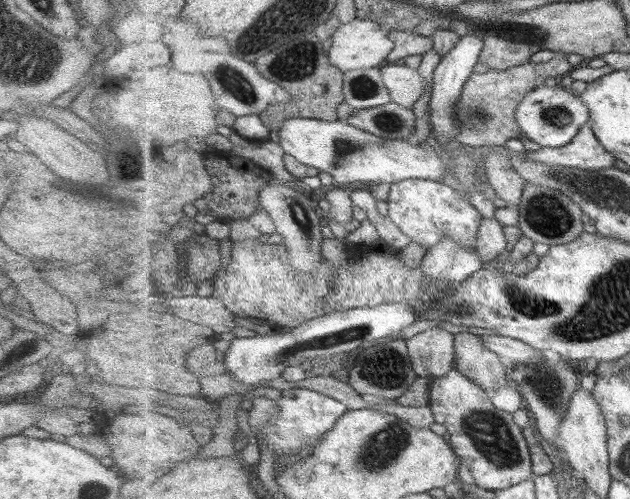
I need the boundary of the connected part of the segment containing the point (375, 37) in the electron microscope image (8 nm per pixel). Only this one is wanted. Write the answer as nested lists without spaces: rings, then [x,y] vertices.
[[[354,19],[332,36],[330,63],[344,73],[385,65],[394,43],[373,20]]]

